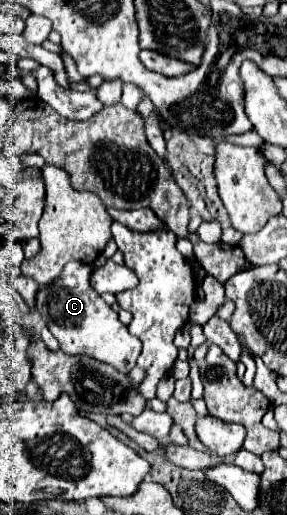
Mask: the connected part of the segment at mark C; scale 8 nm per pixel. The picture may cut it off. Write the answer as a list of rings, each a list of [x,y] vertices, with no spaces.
[[[69,262],[61,276],[37,294],[37,312],[45,320],[49,332],[57,338],[59,346],[67,354],[85,354],[99,362],[111,364],[115,370],[127,374],[141,352],[141,342],[129,334],[127,326],[119,320],[117,312],[107,306],[101,296],[89,284],[91,268],[83,262]]]

